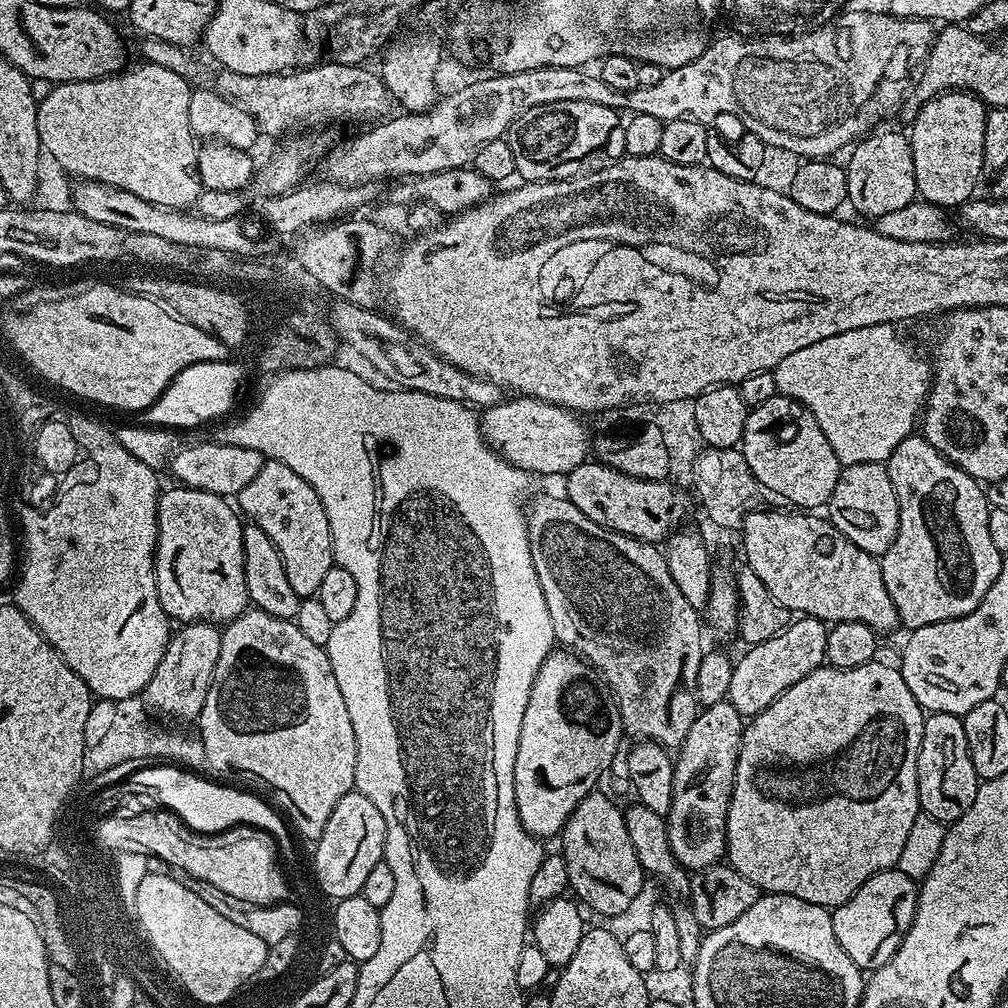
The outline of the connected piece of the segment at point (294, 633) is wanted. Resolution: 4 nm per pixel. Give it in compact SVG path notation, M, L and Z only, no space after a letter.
M249 607L247 612L235 616L223 625L220 633L222 650L218 650L218 666L214 666L214 678L210 682L210 690L206 694L206 702L202 706L198 717L200 732L198 738L206 750L207 767L221 772L224 776L233 776L236 780L245 780L253 789L269 788L272 791L271 799L275 807L305 836L309 842L320 839L322 830L326 830L326 822L330 814L334 814L334 806L347 792L353 791L356 786L356 739L354 726L350 722L350 710L346 710L346 701L342 699L342 690L338 690L338 678L334 678L334 670L330 666L326 648L314 645L302 634L295 620L283 620L274 614L266 614L260 608Z

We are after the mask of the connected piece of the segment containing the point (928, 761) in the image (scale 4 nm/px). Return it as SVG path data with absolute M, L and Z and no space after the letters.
M933 712L924 721L916 763L916 781L923 815L941 822L962 818L976 797L978 777L966 742L963 719L954 714Z

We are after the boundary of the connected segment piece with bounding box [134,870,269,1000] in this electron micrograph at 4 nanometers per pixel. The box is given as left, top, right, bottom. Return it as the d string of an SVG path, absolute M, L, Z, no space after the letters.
M149 871L138 886L134 904L140 910L150 938L164 951L166 962L172 963L173 970L180 972L184 984L188 984L196 996L204 996L204 1000L224 1000L248 972L262 966L269 945L250 934L250 930L218 914L218 910L202 902L192 887L180 880L164 872Z

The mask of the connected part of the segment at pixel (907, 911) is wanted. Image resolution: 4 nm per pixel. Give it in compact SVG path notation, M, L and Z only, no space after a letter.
M899 870L879 872L866 882L862 882L862 886L858 886L856 893L846 902L842 902L842 906L831 909L834 938L838 938L838 946L842 946L842 950L846 950L846 954L850 954L850 958L860 969L875 970L886 966L886 962L890 962L890 958L894 958L902 938L908 933L914 922L917 891L917 881L902 874Z

